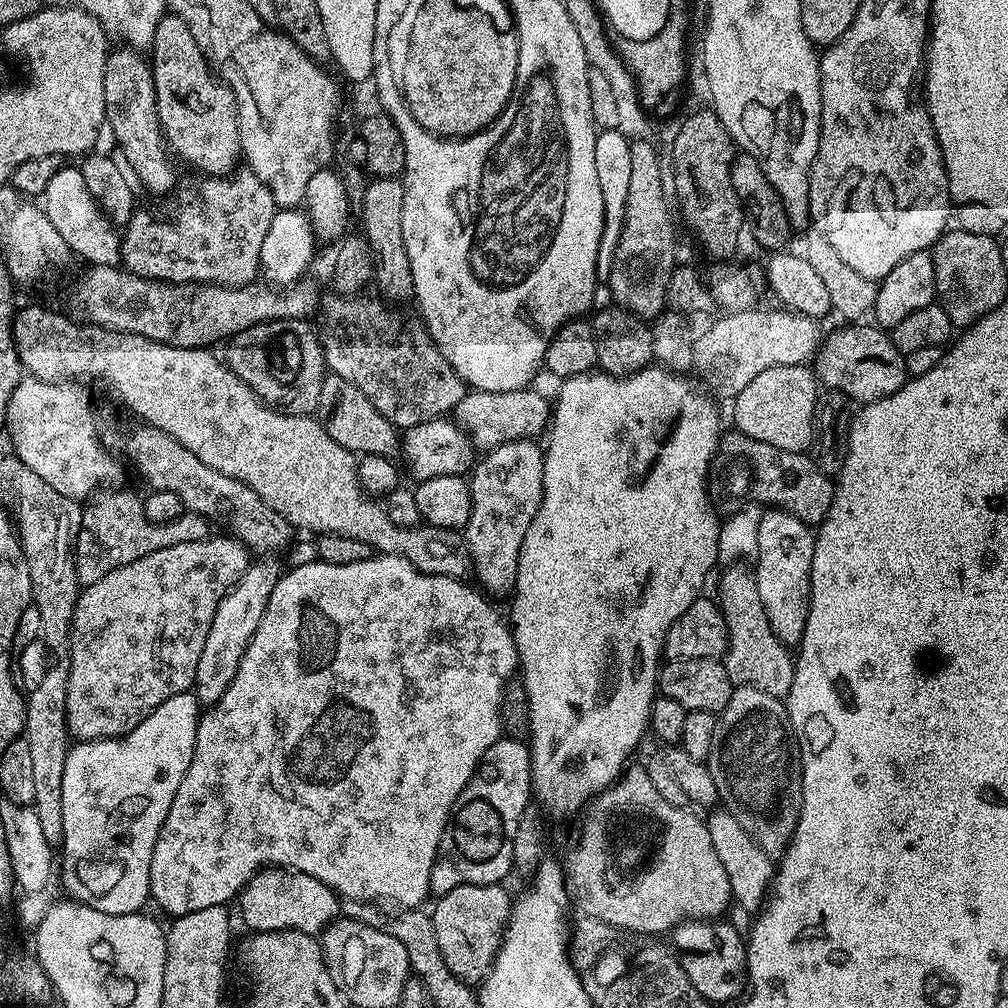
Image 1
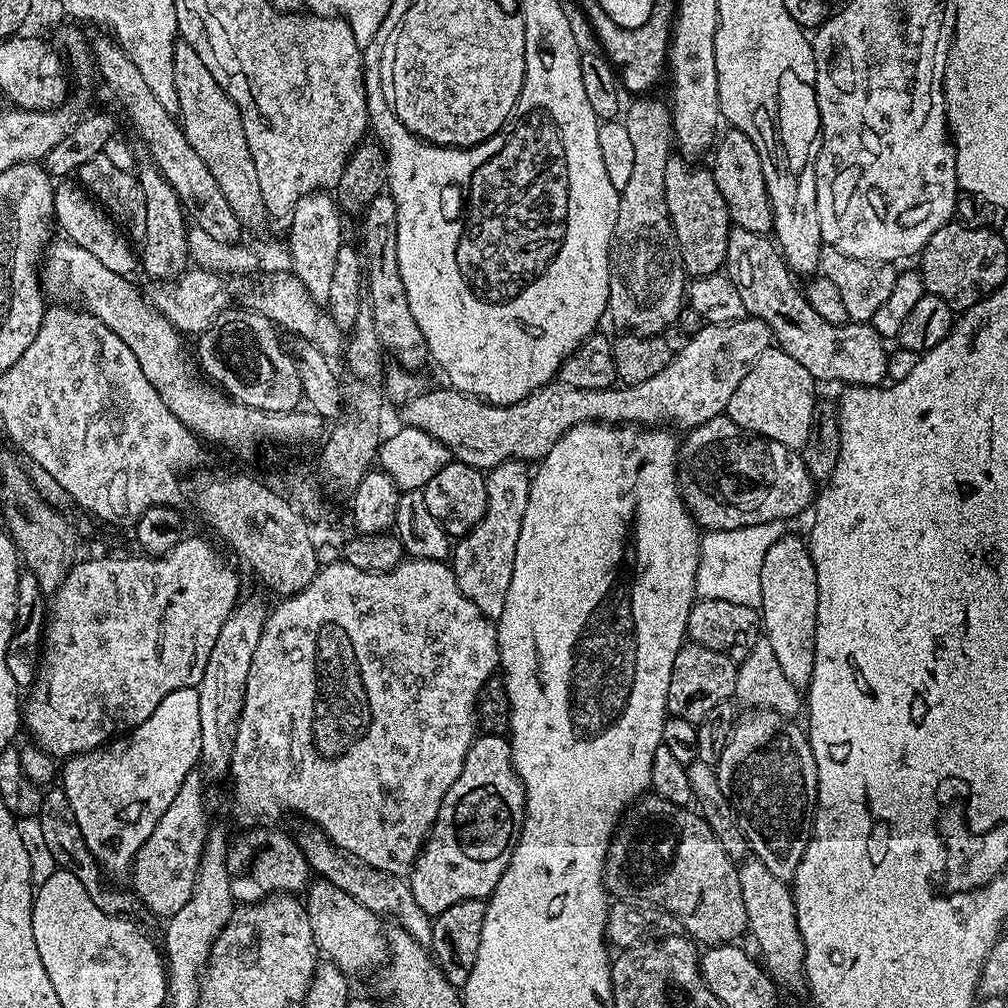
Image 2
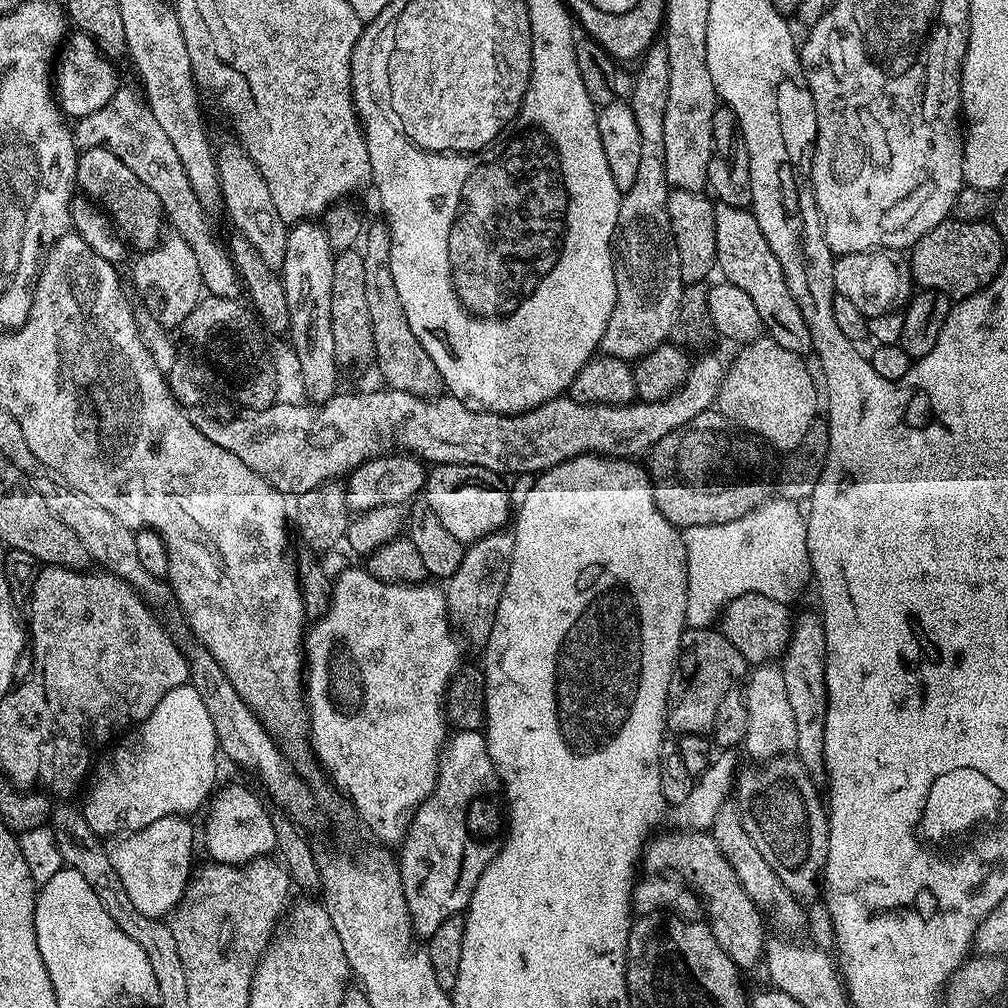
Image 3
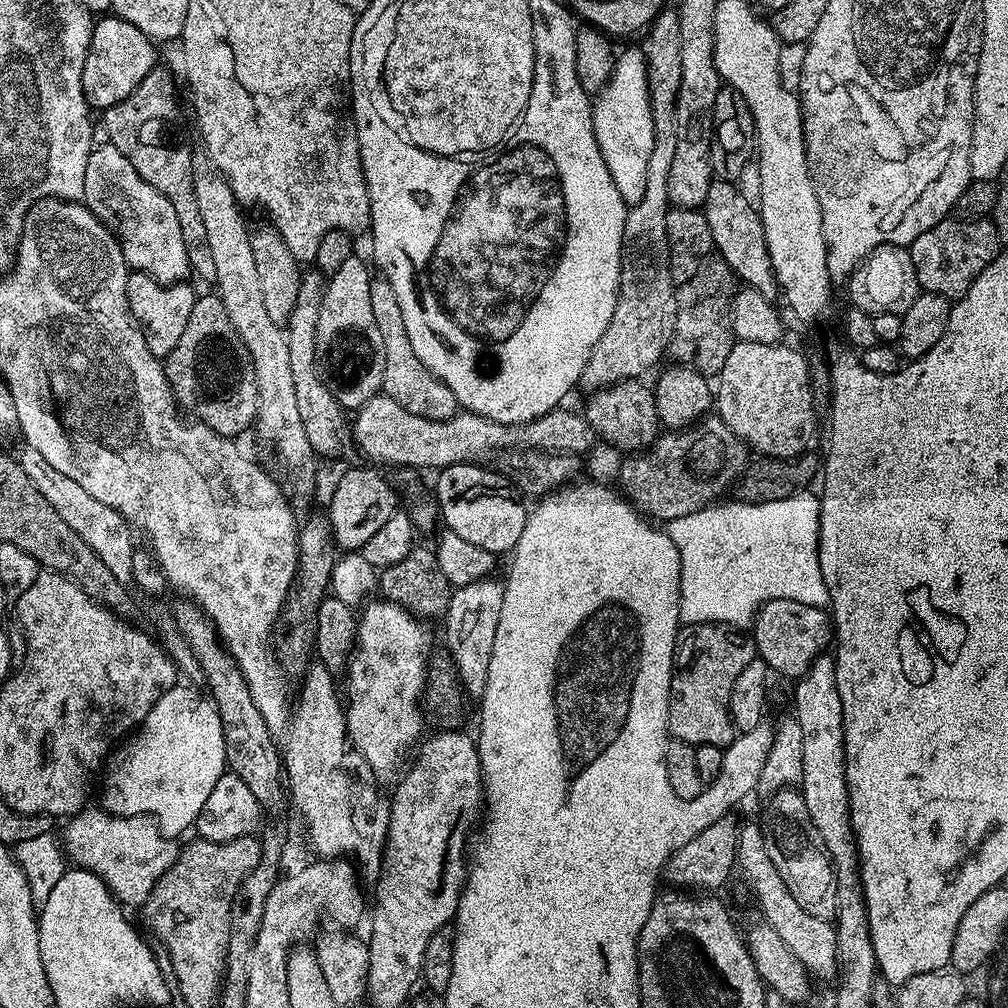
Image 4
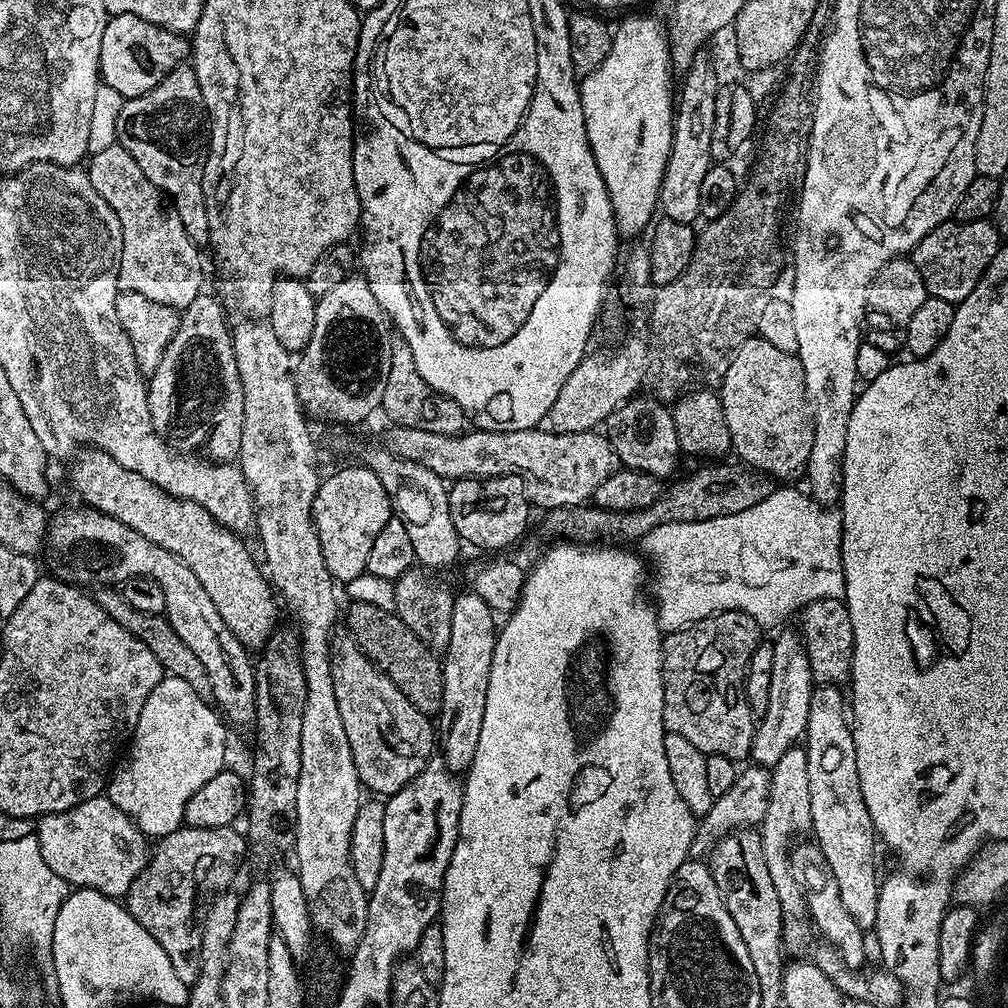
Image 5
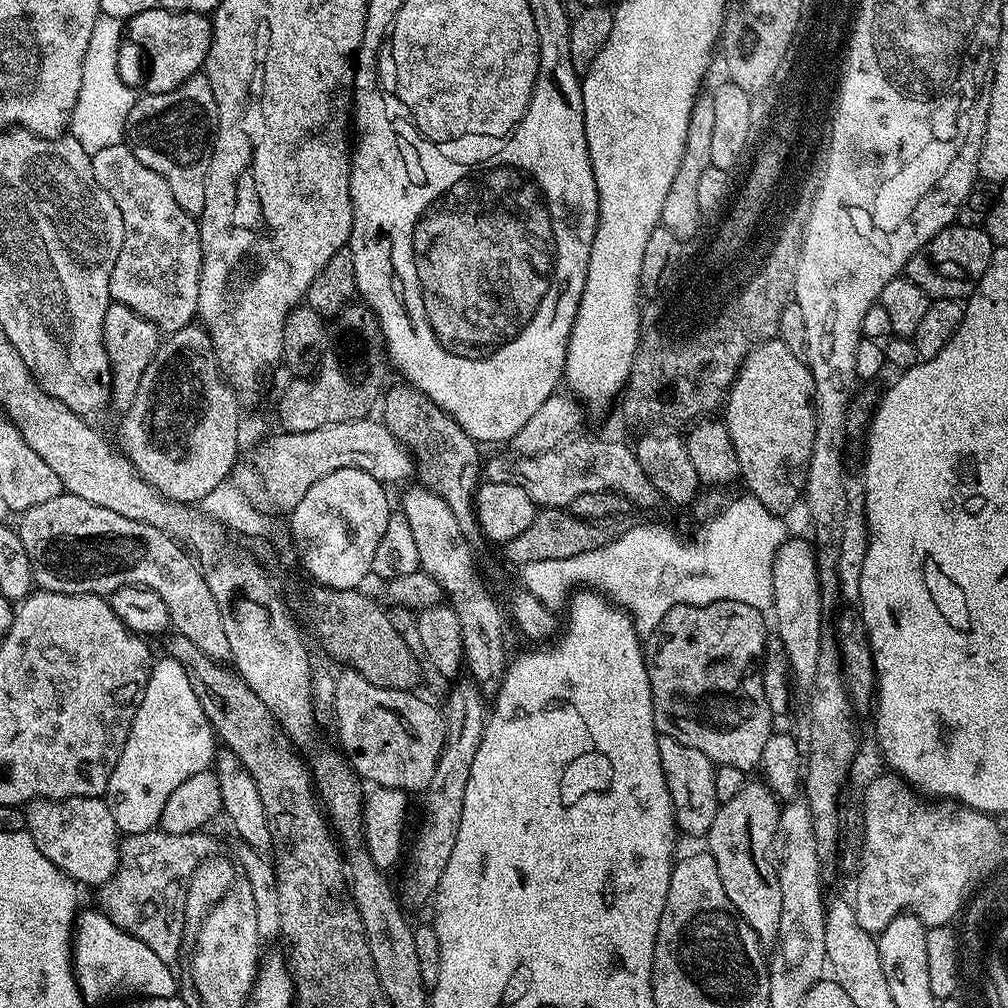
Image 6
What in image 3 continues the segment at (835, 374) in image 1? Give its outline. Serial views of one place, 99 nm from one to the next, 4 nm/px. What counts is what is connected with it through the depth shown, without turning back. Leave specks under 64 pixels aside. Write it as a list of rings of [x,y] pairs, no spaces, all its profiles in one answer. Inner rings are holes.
[[[716,204],[714,214],[714,238],[718,241],[716,247],[716,268],[721,272],[723,279],[727,283],[738,286],[738,290],[746,290],[750,294],[750,299],[758,309],[758,318],[762,318],[764,331],[778,346],[782,346],[791,352],[808,354],[812,352],[812,339],[810,330],[806,326],[806,318],[802,316],[802,310],[798,308],[798,302],[794,302],[794,294],[790,294],[790,286],[786,286],[786,278],[782,274],[782,266],[770,250],[766,242],[766,234],[762,234],[762,226],[758,226],[756,216],[748,208],[739,208],[729,204]]]

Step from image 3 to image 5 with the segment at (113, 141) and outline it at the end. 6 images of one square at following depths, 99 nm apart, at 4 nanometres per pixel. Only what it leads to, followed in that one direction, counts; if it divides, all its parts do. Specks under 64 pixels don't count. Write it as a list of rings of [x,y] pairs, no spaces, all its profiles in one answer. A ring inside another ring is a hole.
[[[185,62],[170,70],[170,74],[154,90],[142,94],[133,100],[124,100],[120,105],[116,138],[121,148],[142,166],[142,174],[154,182],[158,191],[170,198],[178,218],[182,218],[182,226],[186,234],[190,234],[190,242],[197,246],[208,244],[210,238],[210,214],[206,210],[206,198],[202,190],[204,177],[204,163],[208,157],[208,142],[210,139],[210,125],[208,111],[202,102],[202,90],[198,90],[198,78],[194,74],[191,63]]]

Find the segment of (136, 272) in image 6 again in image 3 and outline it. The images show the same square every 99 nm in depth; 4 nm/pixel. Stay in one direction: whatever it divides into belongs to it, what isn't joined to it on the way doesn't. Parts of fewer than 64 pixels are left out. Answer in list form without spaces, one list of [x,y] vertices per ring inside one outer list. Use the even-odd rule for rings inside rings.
[[[107,146],[87,148],[79,153],[76,161],[76,183],[83,195],[96,201],[108,213],[108,218],[116,225],[117,232],[137,253],[148,252],[160,243],[165,231],[163,228],[166,228],[160,199]]]

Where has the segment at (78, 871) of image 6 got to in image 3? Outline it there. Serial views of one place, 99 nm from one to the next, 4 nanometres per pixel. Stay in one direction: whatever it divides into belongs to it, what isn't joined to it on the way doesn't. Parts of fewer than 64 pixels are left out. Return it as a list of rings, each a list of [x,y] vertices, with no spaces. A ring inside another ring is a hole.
[[[180,814],[158,818],[158,822],[150,822],[150,826],[142,830],[113,839],[111,841],[113,844],[110,844],[108,848],[110,862],[114,862],[114,870],[118,873],[118,878],[130,902],[134,902],[134,906],[138,906],[141,914],[147,914],[150,918],[167,917],[184,899],[184,893],[188,890],[190,877],[194,872],[194,867],[192,868],[192,824],[184,819],[188,818]]]

